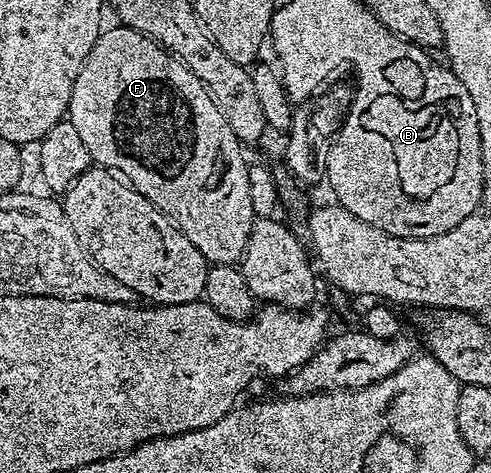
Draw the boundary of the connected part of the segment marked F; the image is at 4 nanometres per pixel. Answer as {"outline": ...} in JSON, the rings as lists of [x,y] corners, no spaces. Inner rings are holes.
{"outline":[[[115,24],[112,30],[104,29],[93,44],[93,48],[73,84],[73,96],[69,100],[67,113],[73,128],[77,128],[78,134],[81,135],[85,148],[89,148],[92,163],[126,179],[132,188],[141,192],[141,196],[148,198],[155,207],[178,226],[179,231],[199,249],[201,256],[205,256],[208,263],[216,266],[233,266],[242,263],[243,253],[249,244],[249,232],[256,219],[249,196],[249,176],[247,175],[249,162],[243,159],[243,154],[239,151],[241,149],[239,137],[235,135],[233,128],[229,128],[225,116],[219,111],[215,101],[211,99],[211,94],[203,87],[201,80],[197,80],[197,76],[193,76],[193,72],[189,72],[183,59],[175,57],[174,54],[158,46],[152,38],[146,38],[144,34],[131,30],[128,26]]]}

